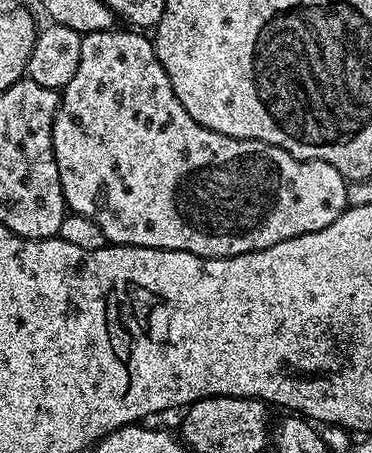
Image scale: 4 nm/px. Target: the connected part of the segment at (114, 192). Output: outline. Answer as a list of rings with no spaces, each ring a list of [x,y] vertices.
[[[113,27],[81,36],[82,60],[78,62],[78,71],[74,71],[74,79],[70,79],[70,83],[66,83],[60,93],[60,105],[52,124],[52,146],[54,159],[58,163],[58,179],[62,183],[64,204],[73,214],[91,217],[102,229],[108,243],[137,245],[147,249],[177,249],[199,257],[237,257],[243,253],[269,249],[274,247],[274,243],[282,243],[298,235],[322,231],[322,227],[330,227],[330,223],[334,223],[334,219],[338,219],[349,208],[346,199],[348,181],[338,171],[338,167],[325,161],[303,161],[282,151],[282,147],[274,147],[261,141],[234,139],[199,125],[186,111],[186,107],[178,103],[178,95],[174,95],[174,87],[170,87],[166,71],[162,63],[158,63],[155,44],[140,34],[143,32],[133,31],[128,27],[120,28]]]

